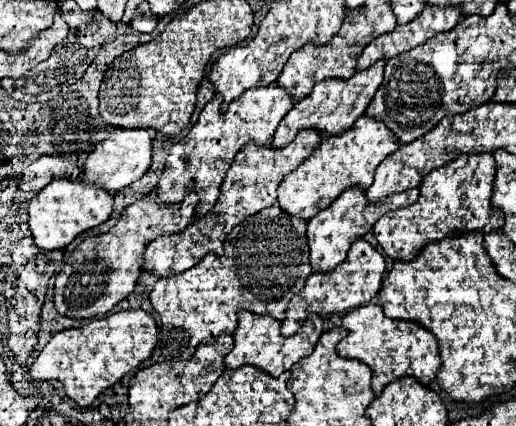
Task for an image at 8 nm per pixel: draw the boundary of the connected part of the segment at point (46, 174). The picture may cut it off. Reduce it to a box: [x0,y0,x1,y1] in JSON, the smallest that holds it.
[19,157,81,193]

